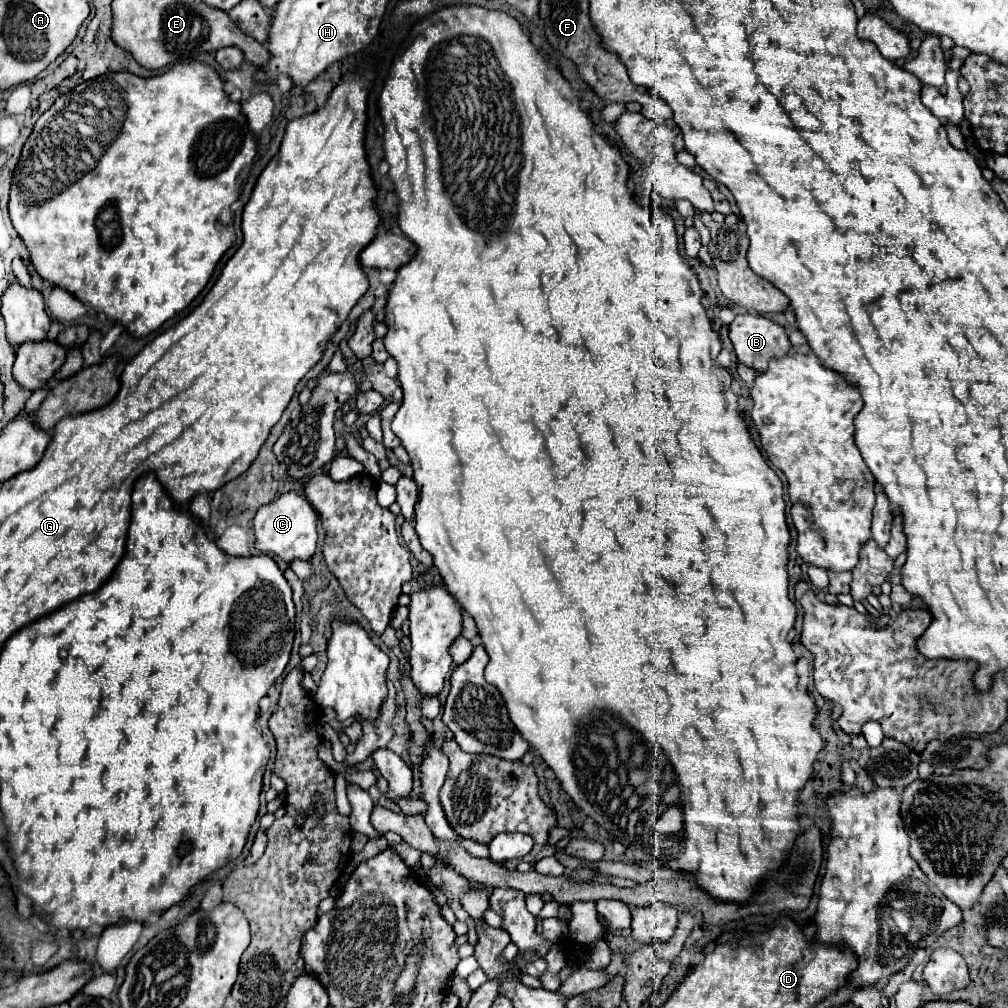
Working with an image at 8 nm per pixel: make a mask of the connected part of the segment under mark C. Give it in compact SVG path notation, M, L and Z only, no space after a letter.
M296 491L284 493L278 499L274 499L272 503L264 505L258 509L256 517L254 517L254 547L260 553L272 553L278 555L282 561L292 563L296 559L310 559L316 551L316 541L318 541L318 533L316 533L316 525L318 525L318 513L314 511L314 507Z

